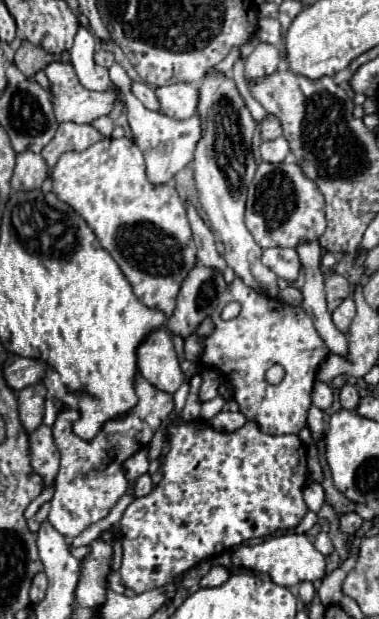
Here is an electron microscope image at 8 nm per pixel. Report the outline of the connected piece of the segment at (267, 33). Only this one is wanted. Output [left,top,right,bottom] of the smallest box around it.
[257,19,283,45]

